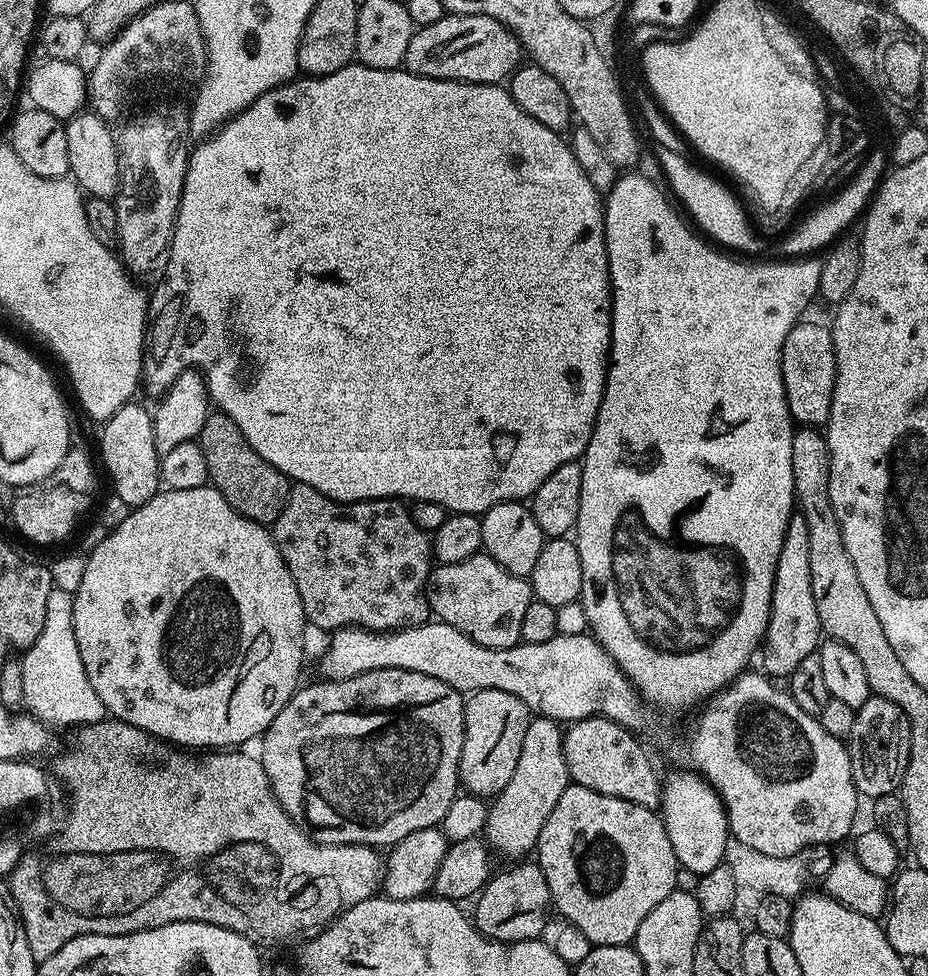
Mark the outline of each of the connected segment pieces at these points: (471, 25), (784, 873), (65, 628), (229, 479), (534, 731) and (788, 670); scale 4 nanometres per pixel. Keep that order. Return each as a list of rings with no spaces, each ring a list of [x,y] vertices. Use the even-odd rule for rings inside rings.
[[[445,14],[438,22],[413,31],[410,44],[406,46],[403,67],[415,76],[435,80],[500,84],[511,77],[521,60],[520,42],[502,22],[482,14]]]
[[[729,837],[724,851],[723,861],[728,864],[734,876],[736,892],[730,914],[738,922],[745,935],[755,931],[756,914],[759,902],[770,894],[778,894],[788,899],[795,899],[804,889],[808,876],[808,867],[814,865],[825,852],[823,847],[804,849],[792,857],[774,858],[772,855],[759,853],[753,847]]]
[[[52,587],[50,598],[46,598],[46,622],[42,626],[42,634],[26,649],[20,663],[23,707],[49,726],[97,724],[106,716],[102,698],[94,694],[94,686],[90,686],[90,678],[86,678],[86,670],[82,666],[82,654],[78,654],[72,621],[72,597],[73,594],[66,590]]]
[[[216,410],[208,415],[198,443],[206,458],[211,487],[216,488],[218,494],[222,494],[222,498],[226,498],[226,502],[230,502],[230,506],[234,506],[234,510],[238,510],[238,514],[247,520],[265,526],[275,524],[288,501],[288,477],[282,475],[269,460],[259,456],[254,446],[246,442],[242,430],[238,430],[238,426],[234,426],[234,422],[222,411]]]
[[[545,716],[529,719],[526,738],[522,738],[522,754],[518,754],[518,766],[510,782],[491,801],[488,820],[482,831],[483,839],[493,853],[524,858],[536,847],[536,839],[542,834],[550,810],[558,806],[558,798],[569,786],[566,758],[564,757],[564,732],[561,725]]]
[[[793,514],[782,538],[782,550],[778,554],[772,583],[768,629],[764,631],[762,641],[763,671],[772,678],[791,676],[794,670],[798,670],[798,662],[802,662],[802,658],[817,651],[821,640],[818,606],[814,606],[814,586],[810,574],[810,534],[806,530],[806,518]]]

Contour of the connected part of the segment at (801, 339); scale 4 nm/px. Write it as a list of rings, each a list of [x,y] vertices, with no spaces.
[[[798,322],[790,330],[782,346],[782,382],[786,386],[786,402],[797,425],[820,428],[827,425],[834,398],[836,355],[832,330],[827,323]]]

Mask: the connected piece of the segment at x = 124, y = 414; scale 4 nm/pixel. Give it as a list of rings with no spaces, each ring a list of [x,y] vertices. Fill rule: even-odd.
[[[125,402],[122,407],[116,411],[111,418],[103,421],[100,432],[100,456],[98,452],[98,460],[108,471],[108,480],[112,483],[111,491],[118,498],[122,498],[122,502],[126,502],[129,509],[142,506],[146,502],[150,502],[150,498],[154,498],[156,493],[161,491],[160,483],[160,457],[154,446],[154,426],[152,425],[152,412],[144,409],[137,402]]]

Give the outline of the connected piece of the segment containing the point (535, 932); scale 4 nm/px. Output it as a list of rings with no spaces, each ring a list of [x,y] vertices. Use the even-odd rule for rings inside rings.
[[[516,862],[513,868],[505,872],[497,871],[475,897],[474,924],[489,941],[513,944],[519,940],[537,939],[548,920],[548,908],[550,912],[553,903],[544,871],[540,869],[539,863],[524,863],[528,862]]]

